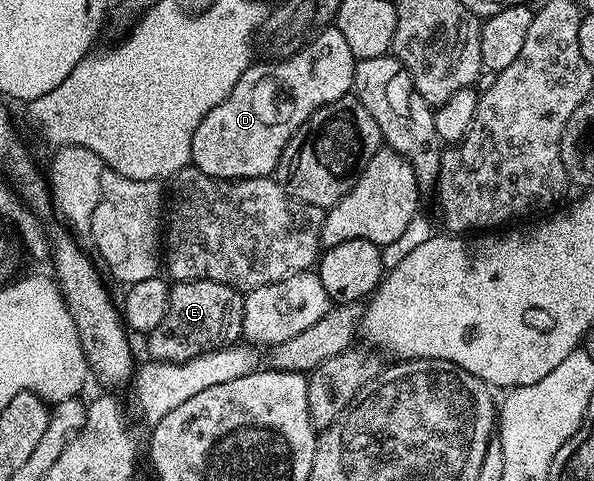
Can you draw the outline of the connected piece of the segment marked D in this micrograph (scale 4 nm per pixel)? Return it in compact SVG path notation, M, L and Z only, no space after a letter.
M327 26L324 32L318 32L319 31L316 31L314 35L308 39L307 43L304 44L298 52L292 54L292 56L280 59L278 62L267 62L271 64L259 64L259 62L252 63L251 67L245 70L245 74L241 74L237 86L233 86L231 93L217 106L213 106L213 110L209 110L209 114L205 114L205 118L201 118L201 122L193 134L193 146L191 147L192 165L200 168L205 174L221 180L245 180L270 177L272 173L274 173L276 166L279 165L279 159L285 150L285 146L294 138L295 133L303 127L303 123L305 123L305 121L317 110L321 110L325 106L337 102L342 96L346 96L352 91L356 61L353 50L349 50L349 45L345 42L345 37L342 36L341 30L337 30L334 26Z

